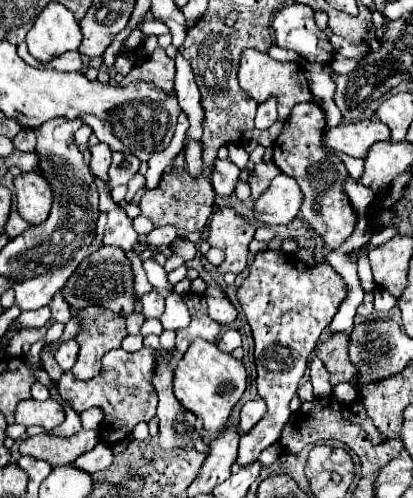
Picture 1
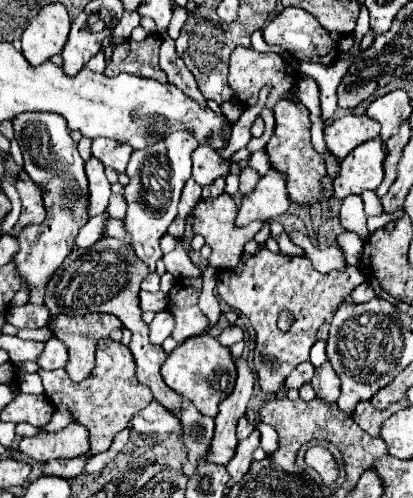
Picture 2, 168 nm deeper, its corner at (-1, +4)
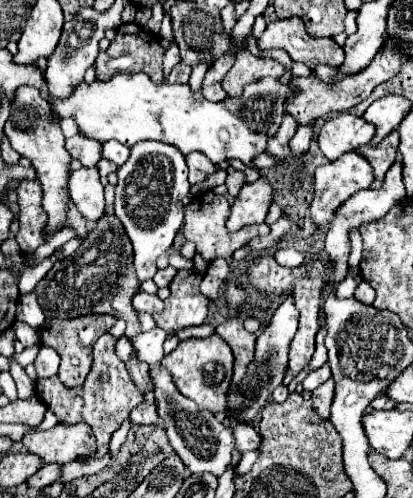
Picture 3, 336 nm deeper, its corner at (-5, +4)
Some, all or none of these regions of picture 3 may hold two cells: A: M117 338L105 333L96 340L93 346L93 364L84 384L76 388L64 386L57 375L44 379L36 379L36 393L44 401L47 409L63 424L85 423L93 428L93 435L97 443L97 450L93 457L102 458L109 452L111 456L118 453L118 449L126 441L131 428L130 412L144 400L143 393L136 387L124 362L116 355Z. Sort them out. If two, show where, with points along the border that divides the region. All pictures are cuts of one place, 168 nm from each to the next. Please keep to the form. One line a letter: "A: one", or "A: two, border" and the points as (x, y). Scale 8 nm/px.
A: two, border (128, 419), (110, 437), (108, 442), (109, 451)

